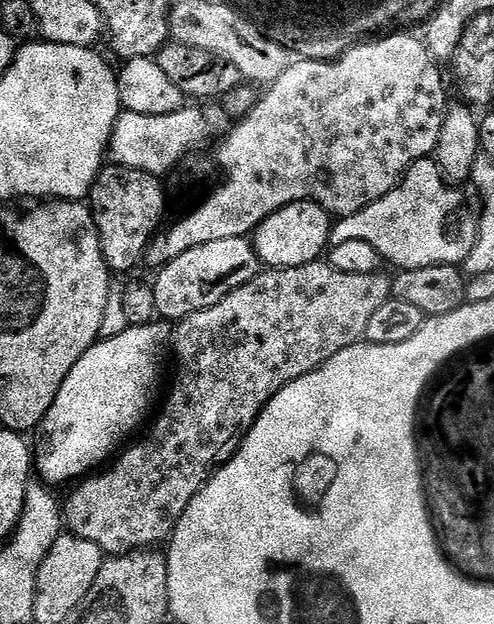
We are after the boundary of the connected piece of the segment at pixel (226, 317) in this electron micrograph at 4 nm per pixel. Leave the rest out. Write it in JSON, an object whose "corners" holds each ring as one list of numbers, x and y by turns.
{"corners":[[327,262,297,268,268,268,246,282,246,286,238,286,238,290,226,294,218,306,198,310,179,321,174,328,176,377,160,417,151,421,152,429,145,440,137,439,136,445,125,447,107,467,83,477,71,489,68,501,65,499,62,504,67,531,86,538,86,542,94,542,108,556,163,545,175,532,186,506,204,489,212,473,235,456,266,405,290,382,310,374,334,358,334,354,364,340,371,316,382,307,382,302,393,299,393,277,384,275,383,271,342,274,342,270,334,270]]}

